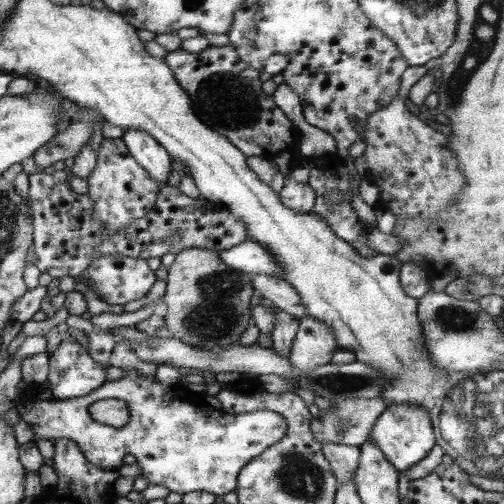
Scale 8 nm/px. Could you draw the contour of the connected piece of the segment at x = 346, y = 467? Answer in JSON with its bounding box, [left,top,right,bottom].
[321,442,359,485]

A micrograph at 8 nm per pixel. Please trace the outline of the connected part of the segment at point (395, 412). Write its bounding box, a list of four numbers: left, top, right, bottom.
[369,403,437,471]

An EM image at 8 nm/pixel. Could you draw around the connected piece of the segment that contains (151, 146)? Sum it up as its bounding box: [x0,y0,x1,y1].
[121,129,171,184]

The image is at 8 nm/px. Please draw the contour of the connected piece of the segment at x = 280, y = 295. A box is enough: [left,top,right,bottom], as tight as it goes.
[251,274,308,319]

